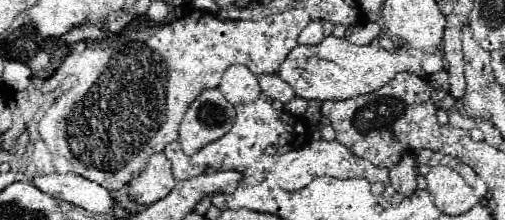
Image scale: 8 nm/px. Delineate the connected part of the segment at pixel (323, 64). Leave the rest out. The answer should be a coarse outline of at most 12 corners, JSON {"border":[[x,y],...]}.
{"border":[[329,34],[297,44],[279,68],[297,96],[343,100],[397,72],[429,78],[405,46]]}

